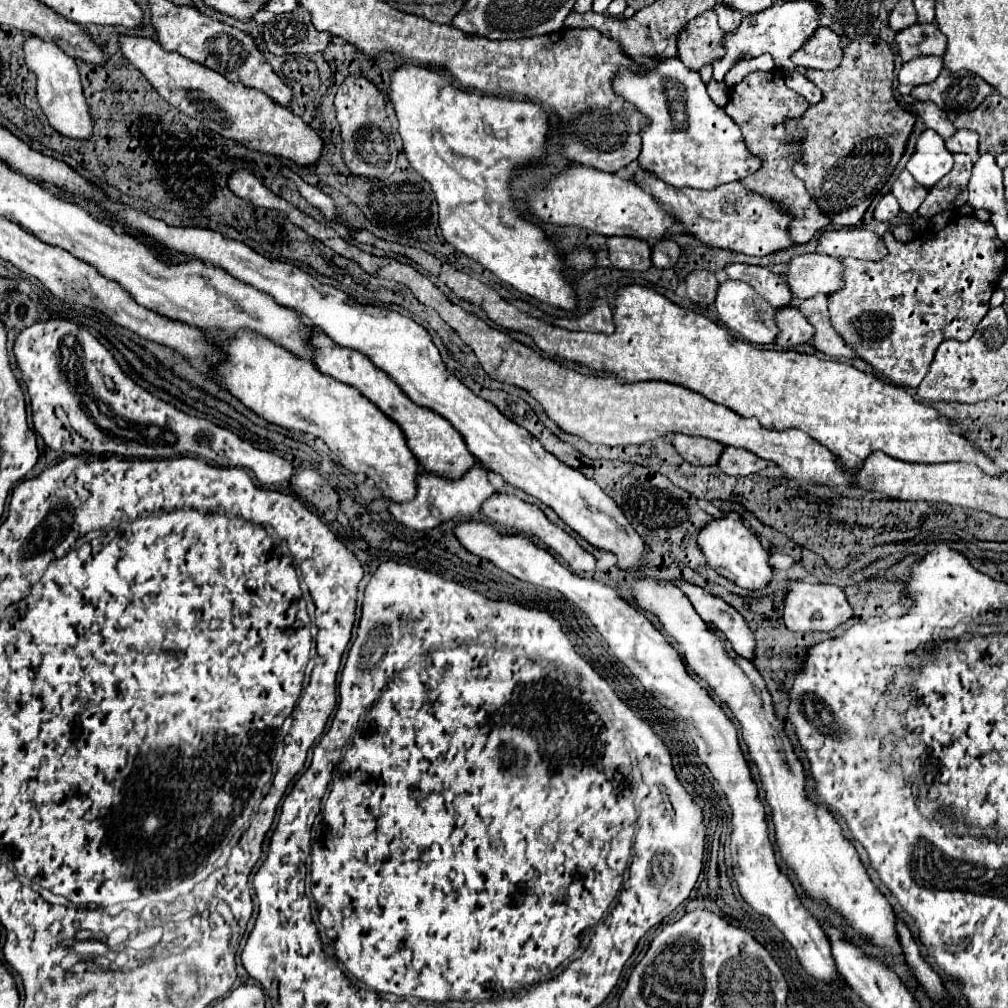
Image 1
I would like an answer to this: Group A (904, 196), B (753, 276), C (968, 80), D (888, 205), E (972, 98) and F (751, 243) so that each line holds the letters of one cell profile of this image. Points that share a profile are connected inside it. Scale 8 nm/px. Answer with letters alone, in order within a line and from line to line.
A
B
C E
D
F

